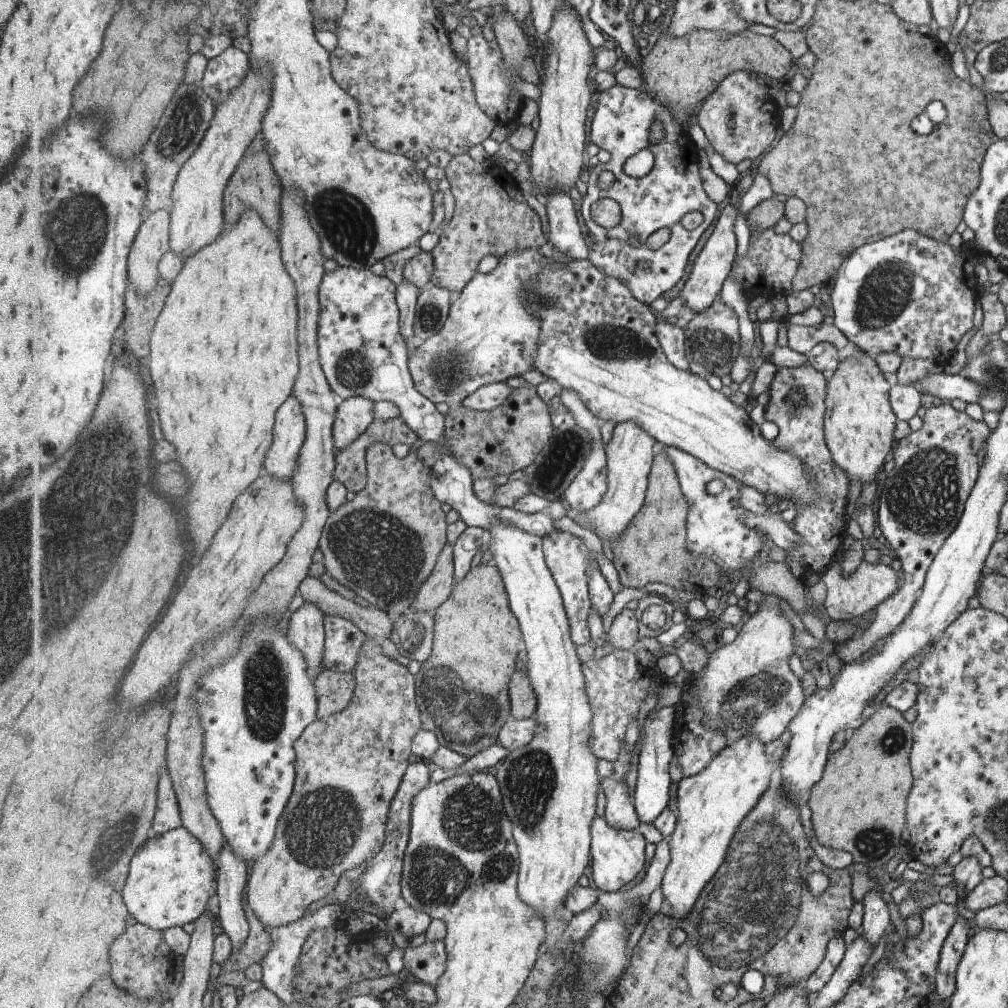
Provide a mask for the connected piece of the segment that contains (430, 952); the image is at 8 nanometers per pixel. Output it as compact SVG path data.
M425 940L418 947L408 945L404 950L403 961L413 979L436 987L441 976L447 972L446 941L429 942Z

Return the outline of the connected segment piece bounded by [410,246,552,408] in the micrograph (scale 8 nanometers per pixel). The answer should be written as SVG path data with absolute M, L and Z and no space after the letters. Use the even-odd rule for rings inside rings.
M535 246L507 254L488 274L478 272L466 289L456 296L443 330L420 343L417 352L410 356L410 370L419 392L435 404L445 402L449 408L454 408L484 386L499 384L508 378L520 377L524 372L537 370L535 362L538 361L542 342L542 319L527 306L527 288L531 288L531 282L539 280L539 274L551 263L552 260L543 255L539 246Z

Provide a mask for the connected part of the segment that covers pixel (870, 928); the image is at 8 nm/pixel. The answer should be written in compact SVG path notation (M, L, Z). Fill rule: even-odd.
M878 888L869 890L863 898L864 906L864 934L865 938L871 942L875 948L877 940L885 932L885 928L890 924L887 914L886 902L879 896Z

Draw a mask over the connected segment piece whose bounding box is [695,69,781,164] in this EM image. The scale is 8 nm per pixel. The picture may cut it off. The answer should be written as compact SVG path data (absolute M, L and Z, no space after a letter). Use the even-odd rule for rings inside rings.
M746 69L735 71L725 77L713 94L709 94L699 105L695 118L705 132L711 147L733 164L739 164L745 158L750 161L757 160L757 158L747 156L749 152L747 146L769 144L769 142L759 140L765 114L771 114L771 118L775 116L777 130L781 124L781 114L779 114L781 106L777 104L777 98L772 93L772 89L765 84L759 84L751 73L752 71Z

